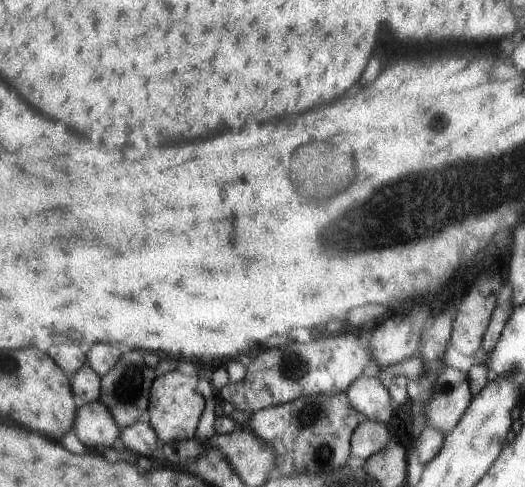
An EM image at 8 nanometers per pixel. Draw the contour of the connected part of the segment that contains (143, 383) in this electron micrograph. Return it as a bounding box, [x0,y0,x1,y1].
[100,350,156,430]

